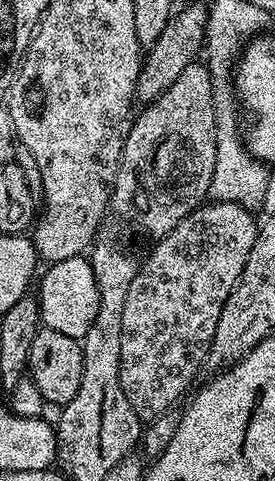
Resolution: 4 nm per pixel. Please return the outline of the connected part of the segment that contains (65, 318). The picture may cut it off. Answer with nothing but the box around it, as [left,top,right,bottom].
[38,254,98,340]

